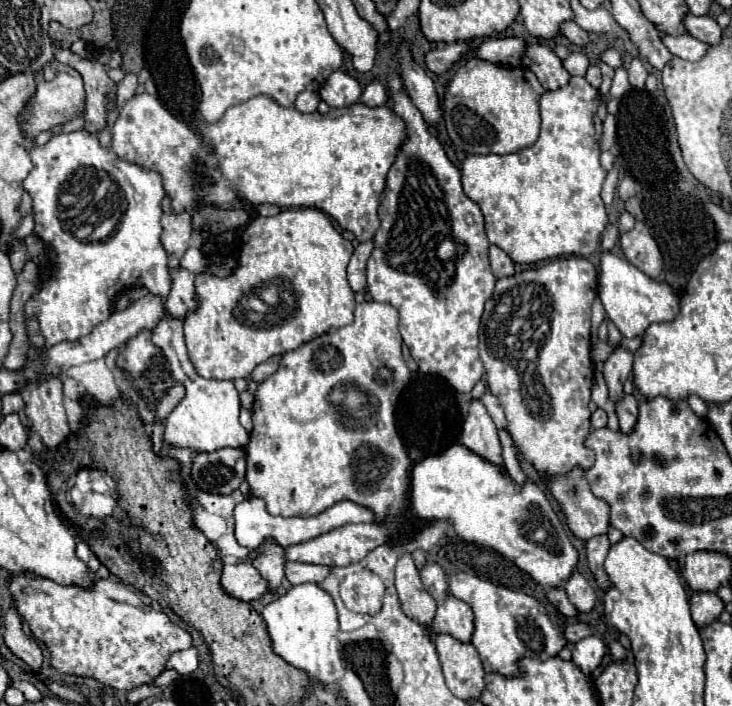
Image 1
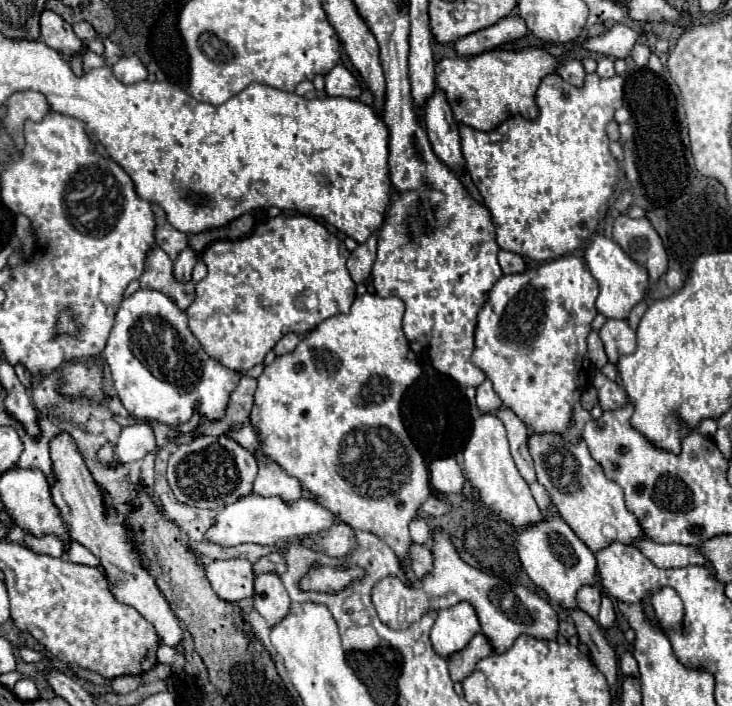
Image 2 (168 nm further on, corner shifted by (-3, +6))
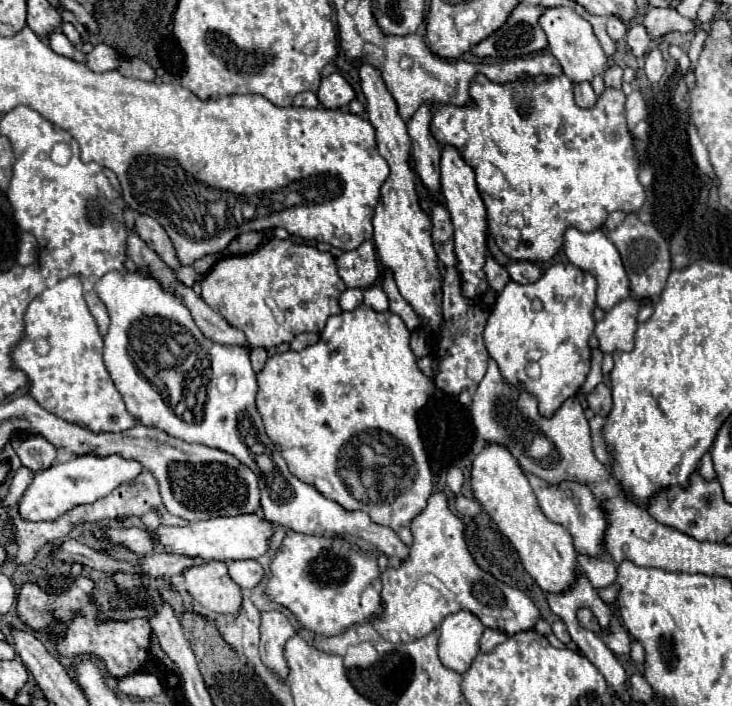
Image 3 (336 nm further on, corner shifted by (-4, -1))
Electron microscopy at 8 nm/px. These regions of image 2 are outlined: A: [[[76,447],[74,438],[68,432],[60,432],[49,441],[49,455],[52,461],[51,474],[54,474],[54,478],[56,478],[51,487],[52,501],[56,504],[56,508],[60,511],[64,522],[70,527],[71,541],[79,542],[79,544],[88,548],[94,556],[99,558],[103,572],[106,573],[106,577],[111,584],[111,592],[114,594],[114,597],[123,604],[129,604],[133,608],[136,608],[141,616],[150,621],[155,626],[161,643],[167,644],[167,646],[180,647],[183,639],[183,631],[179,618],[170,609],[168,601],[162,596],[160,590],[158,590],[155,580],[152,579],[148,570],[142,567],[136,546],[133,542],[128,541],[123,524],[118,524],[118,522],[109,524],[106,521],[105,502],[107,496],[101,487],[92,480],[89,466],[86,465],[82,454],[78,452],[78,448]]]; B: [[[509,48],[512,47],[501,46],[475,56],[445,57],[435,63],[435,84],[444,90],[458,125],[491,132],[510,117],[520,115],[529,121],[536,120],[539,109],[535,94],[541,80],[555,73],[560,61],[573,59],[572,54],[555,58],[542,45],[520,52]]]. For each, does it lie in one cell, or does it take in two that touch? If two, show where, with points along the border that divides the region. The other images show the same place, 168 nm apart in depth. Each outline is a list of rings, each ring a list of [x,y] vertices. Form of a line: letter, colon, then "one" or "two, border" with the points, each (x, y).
A: one
B: one

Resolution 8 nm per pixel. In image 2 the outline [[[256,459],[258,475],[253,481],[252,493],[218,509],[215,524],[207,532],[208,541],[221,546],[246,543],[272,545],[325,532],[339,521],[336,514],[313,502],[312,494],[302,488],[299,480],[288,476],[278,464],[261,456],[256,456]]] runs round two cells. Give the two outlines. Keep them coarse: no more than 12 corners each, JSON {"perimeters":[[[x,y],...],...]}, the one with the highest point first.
{"perimeters":[[[256,456],[252,493],[313,499],[278,464]],[[245,494],[218,509],[208,541],[272,545],[330,529],[311,499]]]}

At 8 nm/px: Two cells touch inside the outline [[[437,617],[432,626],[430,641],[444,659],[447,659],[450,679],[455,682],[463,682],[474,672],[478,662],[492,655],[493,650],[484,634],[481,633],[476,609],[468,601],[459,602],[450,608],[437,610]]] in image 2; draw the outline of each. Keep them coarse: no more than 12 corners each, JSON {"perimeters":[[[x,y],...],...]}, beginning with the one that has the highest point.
{"perimeters":[[[468,601],[437,610],[430,641],[444,659],[481,633]],[[484,634],[447,658],[450,679],[463,682],[492,655]]]}

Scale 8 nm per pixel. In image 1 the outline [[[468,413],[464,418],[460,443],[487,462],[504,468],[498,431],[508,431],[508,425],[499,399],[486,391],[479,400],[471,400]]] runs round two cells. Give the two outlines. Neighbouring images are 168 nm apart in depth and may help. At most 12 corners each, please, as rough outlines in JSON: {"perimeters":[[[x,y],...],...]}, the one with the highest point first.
{"perimeters":[[[486,391],[480,398],[498,431],[508,431],[499,399]],[[471,400],[460,443],[504,468],[497,425]]]}

